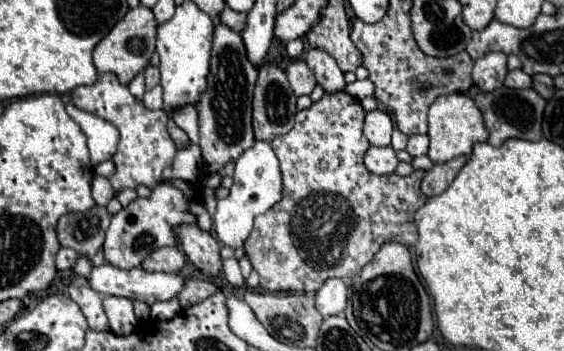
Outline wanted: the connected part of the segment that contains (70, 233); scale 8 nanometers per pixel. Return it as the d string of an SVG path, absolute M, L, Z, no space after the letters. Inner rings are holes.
M99 205L83 213L67 213L57 223L59 243L63 247L75 249L79 255L85 255L87 259L93 259L95 253L103 247L109 221L111 215L105 207Z

